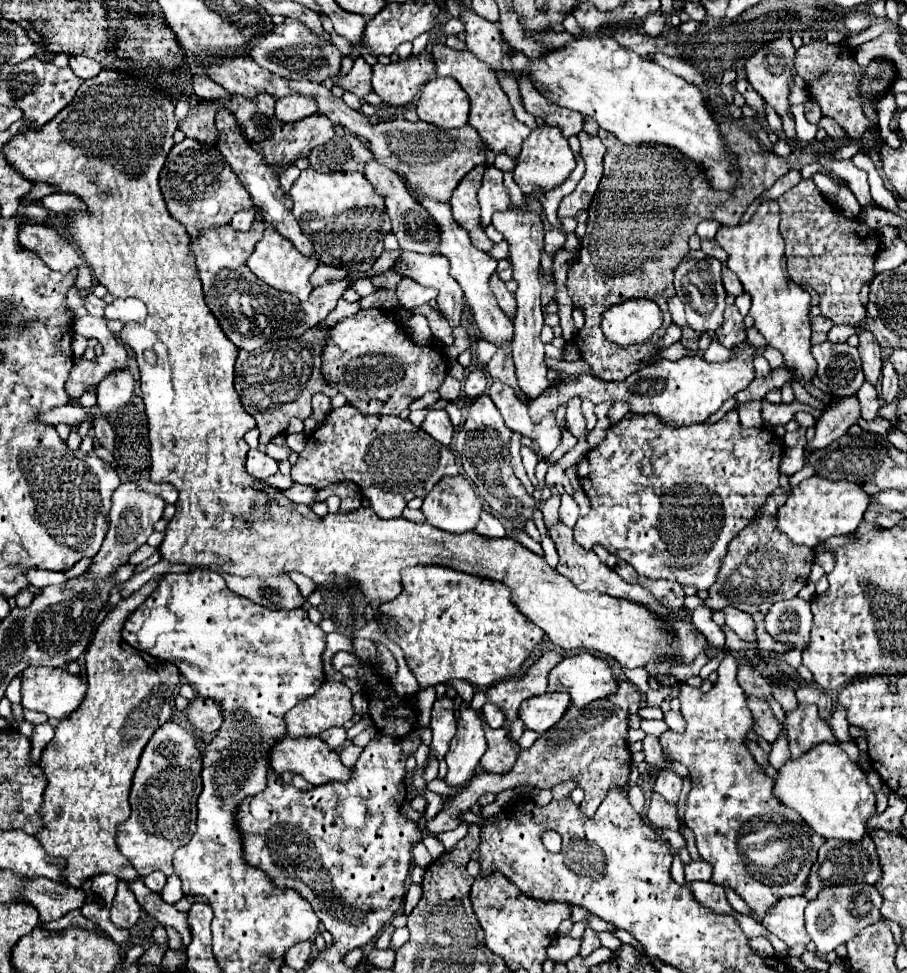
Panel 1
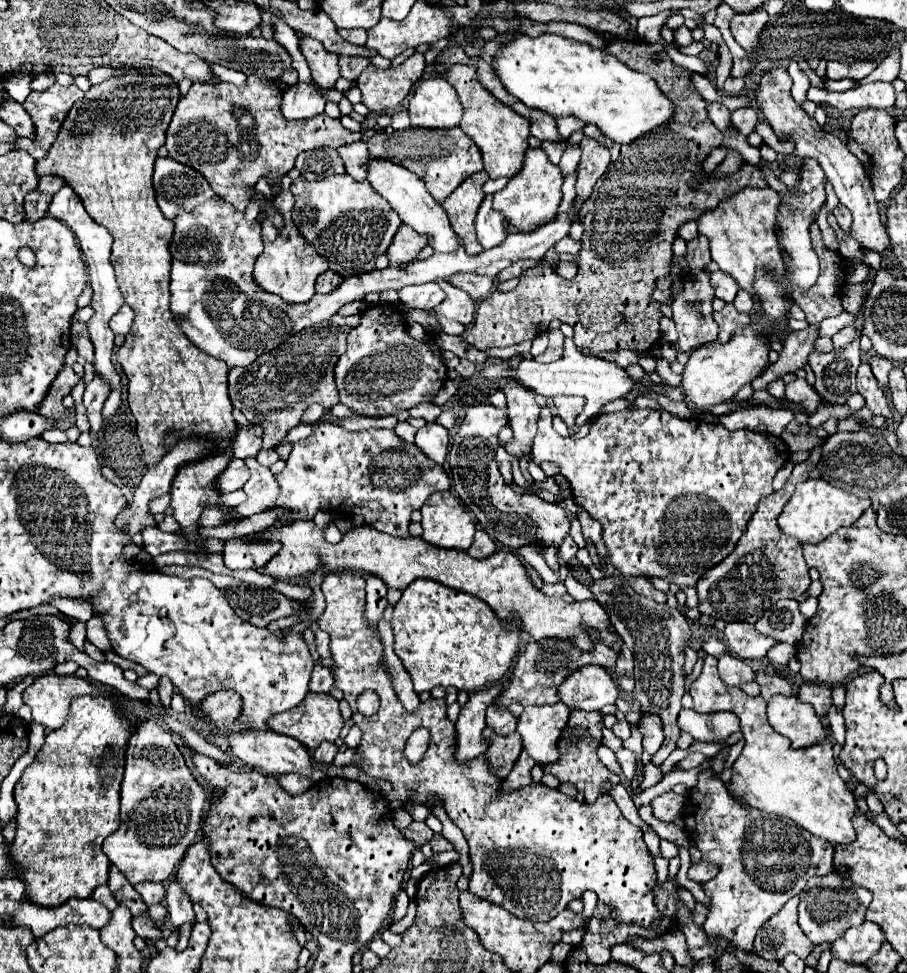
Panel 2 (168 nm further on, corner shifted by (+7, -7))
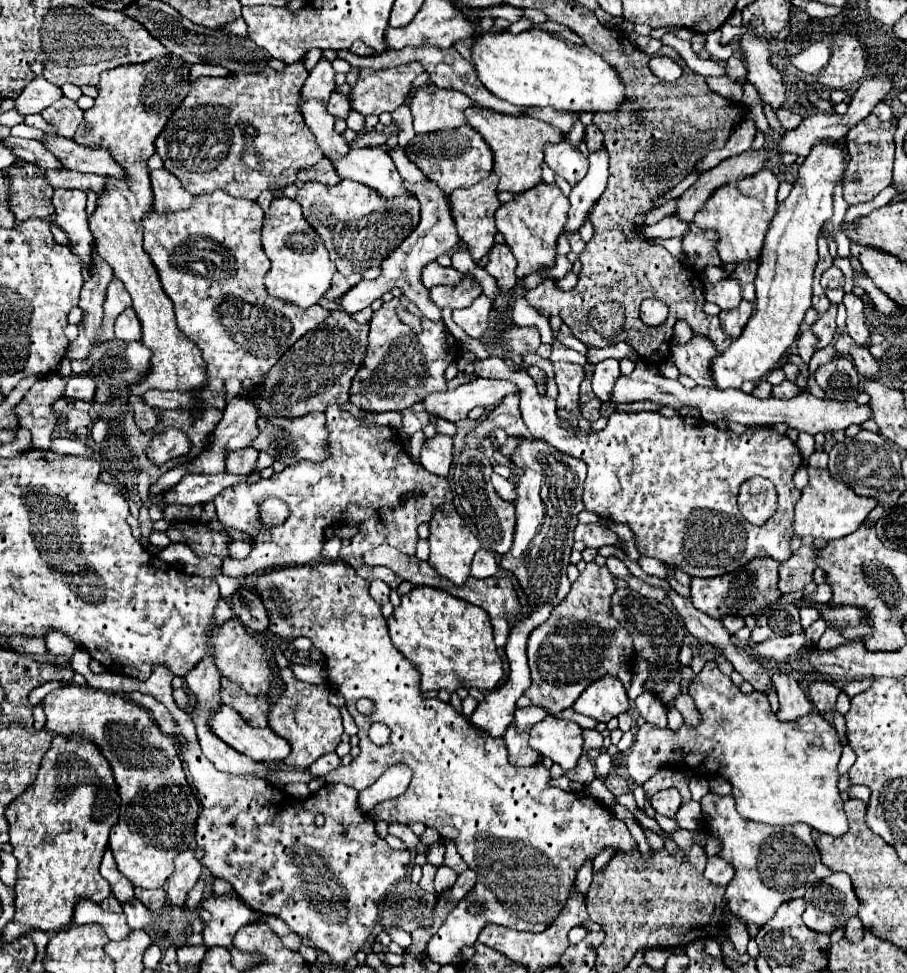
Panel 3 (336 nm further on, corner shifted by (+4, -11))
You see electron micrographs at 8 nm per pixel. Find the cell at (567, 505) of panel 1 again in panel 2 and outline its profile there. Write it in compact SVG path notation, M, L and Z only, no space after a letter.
M567 535L567 537L565 537L563 540L563 543L559 546L558 550L559 556L562 557L565 562L567 562L569 559L575 557L578 546L570 535Z

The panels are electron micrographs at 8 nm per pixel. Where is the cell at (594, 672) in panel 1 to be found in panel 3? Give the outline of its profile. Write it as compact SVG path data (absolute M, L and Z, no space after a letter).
M604 675L598 681L590 683L572 707L576 713L608 723L612 717L618 717L628 709L628 695L620 679Z

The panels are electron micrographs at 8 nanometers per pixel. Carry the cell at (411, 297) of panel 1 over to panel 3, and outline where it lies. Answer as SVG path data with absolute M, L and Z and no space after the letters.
M466 275L464 281L460 285L456 285L456 287L442 287L442 285L440 287L432 287L430 289L430 301L434 305L438 305L440 309L444 309L444 307L464 309L480 293L482 293L482 289L480 289L478 281L472 275Z

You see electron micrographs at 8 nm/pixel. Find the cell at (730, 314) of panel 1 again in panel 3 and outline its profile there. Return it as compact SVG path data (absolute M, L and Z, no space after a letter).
M742 301L742 303L740 303L736 309L732 309L732 311L720 311L718 319L720 319L720 325L722 325L724 333L726 333L728 337L736 339L736 337L740 335L740 331L744 329L746 321L750 319L752 311L754 311L754 305L748 303L748 301Z

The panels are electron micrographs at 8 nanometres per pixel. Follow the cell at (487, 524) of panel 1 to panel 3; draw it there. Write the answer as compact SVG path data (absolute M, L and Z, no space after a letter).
M480 549L474 555L474 561L472 561L472 575L478 577L478 579L484 579L484 577L496 575L496 571L498 571L498 563L496 563L494 553L490 553L486 549Z

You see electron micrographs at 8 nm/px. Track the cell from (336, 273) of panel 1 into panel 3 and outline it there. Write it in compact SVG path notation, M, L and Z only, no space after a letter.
M336 273L336 275L332 277L332 287L326 291L324 297L326 297L328 301L338 301L338 299L344 295L344 291L350 291L360 279L362 279L362 275L350 275L350 277L344 277L344 275Z

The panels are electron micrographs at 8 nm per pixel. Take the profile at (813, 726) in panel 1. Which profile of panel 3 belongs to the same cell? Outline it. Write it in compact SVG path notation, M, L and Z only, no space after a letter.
M778 673L778 675L772 675L772 683L776 685L776 691L778 691L780 709L778 709L776 717L780 721L796 721L796 719L812 713L812 703L804 695L804 691L800 689L796 679L792 679L790 675Z

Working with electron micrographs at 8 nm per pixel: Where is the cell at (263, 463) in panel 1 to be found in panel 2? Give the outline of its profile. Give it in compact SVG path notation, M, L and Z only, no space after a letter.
M231 459L225 471L217 477L219 493L225 495L231 491L237 491L247 483L247 479L249 479L249 469L245 467L245 463L241 459Z

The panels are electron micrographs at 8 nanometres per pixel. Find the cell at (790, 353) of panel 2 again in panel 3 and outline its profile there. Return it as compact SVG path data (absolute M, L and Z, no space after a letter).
M832 303L832 311L828 311L828 315L822 315L812 327L810 327L810 331L816 335L816 339L818 339L818 349L824 349L830 341L832 341L832 337L834 337L834 333L836 333L836 305Z

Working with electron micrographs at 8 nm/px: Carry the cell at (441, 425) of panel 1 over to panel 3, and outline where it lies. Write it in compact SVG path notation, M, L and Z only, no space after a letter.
M434 435L420 451L420 463L434 475L448 475L452 463L452 437Z

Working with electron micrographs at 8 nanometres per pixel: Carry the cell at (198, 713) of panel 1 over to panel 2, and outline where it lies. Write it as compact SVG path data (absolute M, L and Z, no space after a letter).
M221 689L209 695L201 707L209 713L211 723L217 729L227 729L231 723L237 721L237 715L241 715L241 697L235 691Z

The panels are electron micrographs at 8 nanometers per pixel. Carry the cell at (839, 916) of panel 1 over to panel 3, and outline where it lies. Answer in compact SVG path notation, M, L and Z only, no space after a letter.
M832 873L830 877L816 883L816 887L808 887L804 901L804 925L826 935L844 927L846 921L858 915L860 909L852 881L844 873Z

